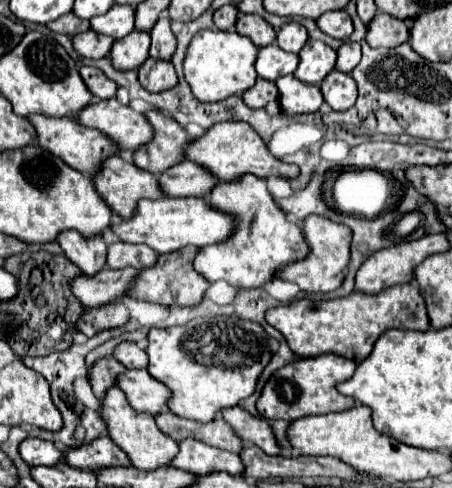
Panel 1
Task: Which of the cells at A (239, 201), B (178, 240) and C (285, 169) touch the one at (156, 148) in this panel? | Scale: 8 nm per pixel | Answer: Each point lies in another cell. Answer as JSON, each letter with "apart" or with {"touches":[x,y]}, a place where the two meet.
{"A":"apart","B":"apart","C":{"touches":[186,147]}}

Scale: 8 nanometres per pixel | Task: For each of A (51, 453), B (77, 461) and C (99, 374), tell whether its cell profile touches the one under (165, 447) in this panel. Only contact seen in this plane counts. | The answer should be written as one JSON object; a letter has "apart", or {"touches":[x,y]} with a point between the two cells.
{"A":"apart","B":{"touches":[120,447]},"C":{"touches":[106,391]}}

